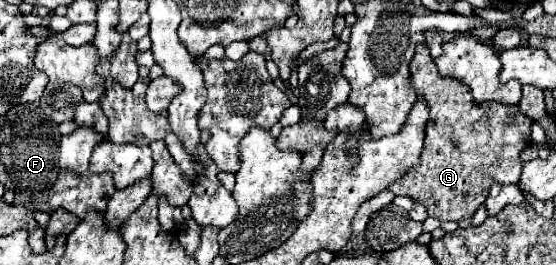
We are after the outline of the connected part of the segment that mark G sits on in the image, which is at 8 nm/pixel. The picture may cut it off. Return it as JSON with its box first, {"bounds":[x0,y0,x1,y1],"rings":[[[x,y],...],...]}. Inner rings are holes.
{"bounds":[387,43,531,221],"rings":[[[425,43],[417,45],[417,53],[411,61],[411,83],[417,89],[417,95],[427,97],[429,109],[431,109],[431,121],[427,123],[427,135],[425,135],[425,147],[421,153],[419,163],[415,169],[409,169],[403,179],[391,183],[387,189],[395,195],[407,195],[415,203],[423,205],[429,213],[429,217],[435,217],[439,221],[461,221],[465,217],[473,217],[473,213],[485,203],[487,189],[493,183],[517,183],[523,161],[521,151],[531,145],[531,119],[519,111],[517,105],[503,105],[495,101],[487,101],[483,105],[473,103],[471,89],[453,79],[443,77],[437,71],[435,61],[429,55],[429,49]]]}

